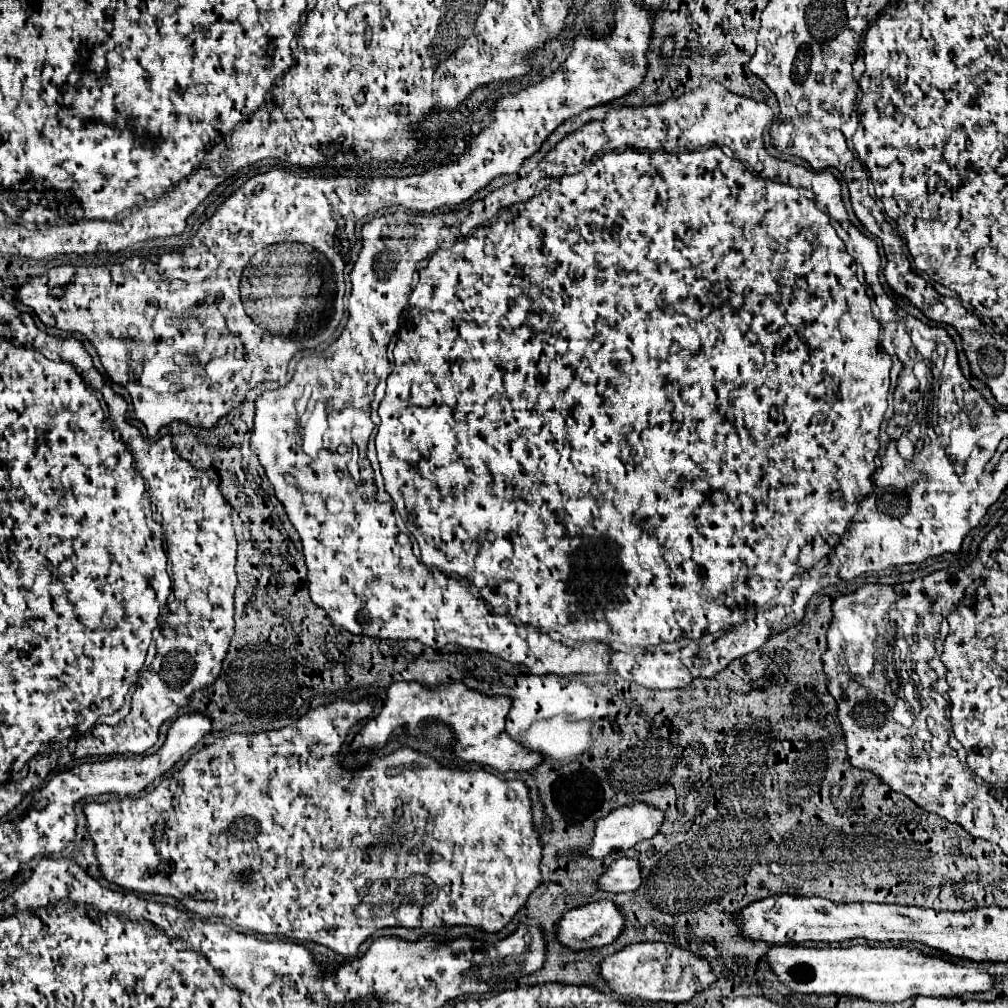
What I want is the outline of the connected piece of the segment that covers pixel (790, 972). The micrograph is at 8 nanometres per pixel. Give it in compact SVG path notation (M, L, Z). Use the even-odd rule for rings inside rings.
M795 945L771 947L767 953L771 971L779 981L797 993L843 993L863 997L867 1001L905 1001L921 995L929 997L961 997L965 993L991 991L997 979L975 967L955 965L947 959L921 953L905 947L829 947L829 949L807 949Z

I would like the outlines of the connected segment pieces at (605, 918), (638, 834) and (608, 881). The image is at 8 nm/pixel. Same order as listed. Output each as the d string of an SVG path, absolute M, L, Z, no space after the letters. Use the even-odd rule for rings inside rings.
M599 899L567 911L559 921L557 937L573 951L595 949L613 943L623 927L625 917L621 909L609 899Z
M641 801L613 809L607 817L603 817L595 823L595 837L593 837L593 843L587 849L587 853L593 859L601 859L601 857L607 857L607 855L611 855L619 849L627 851L627 849L635 847L639 841L655 837L659 833L659 827L661 827L663 821L665 821L665 813L661 809L647 805L647 803L641 803Z
M621 857L609 865L609 869L599 877L597 885L599 889L609 891L609 893L621 893L621 891L639 889L639 881L641 881L639 861Z

